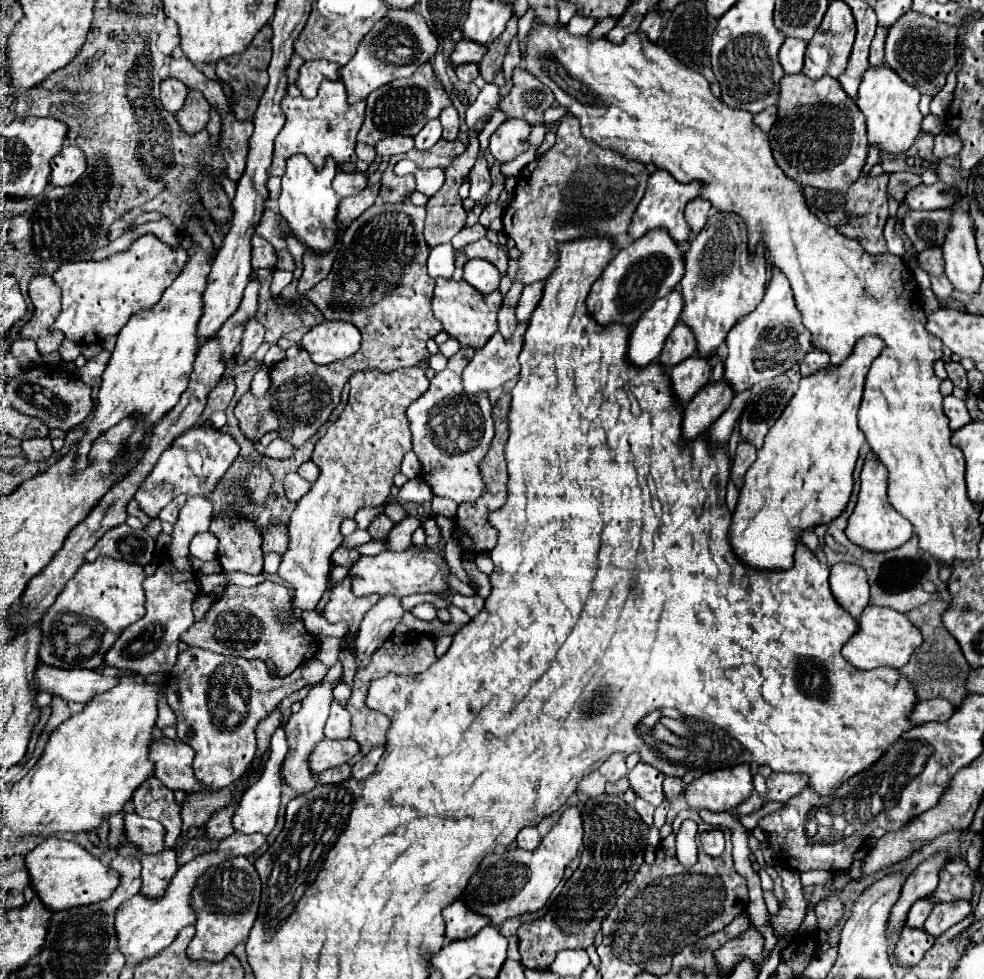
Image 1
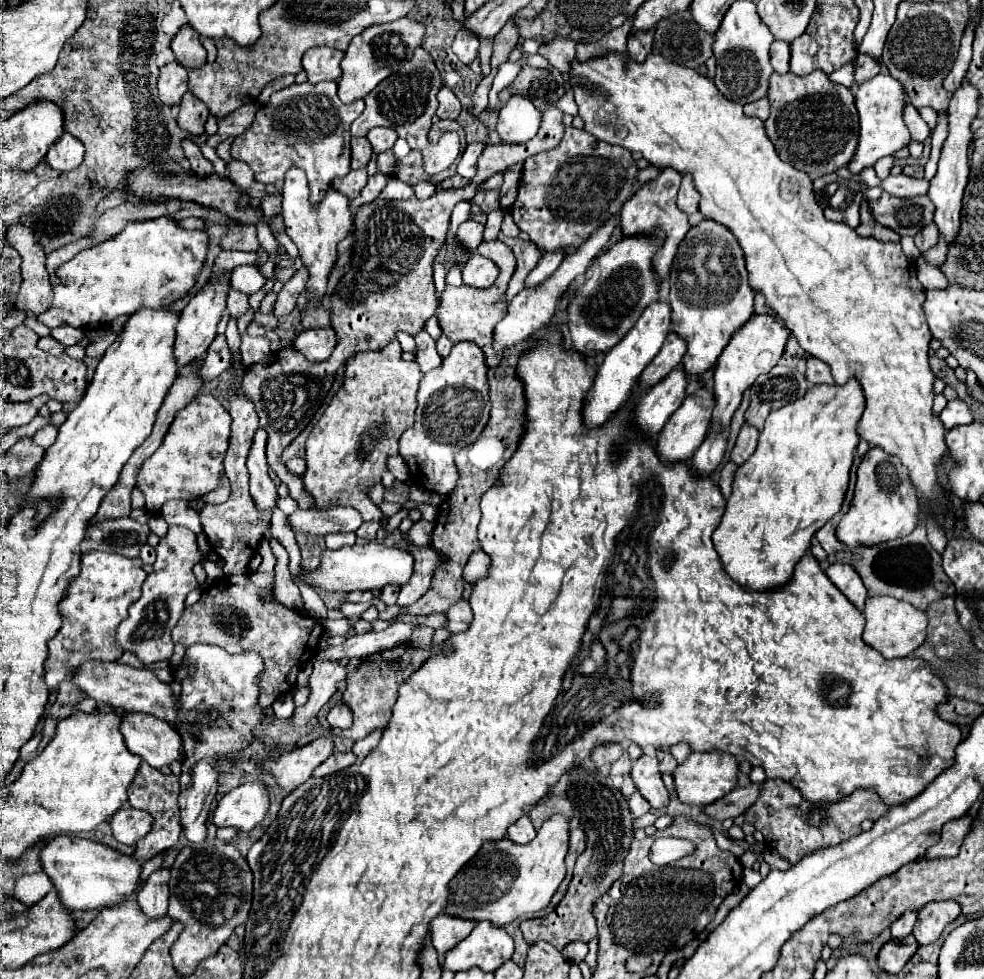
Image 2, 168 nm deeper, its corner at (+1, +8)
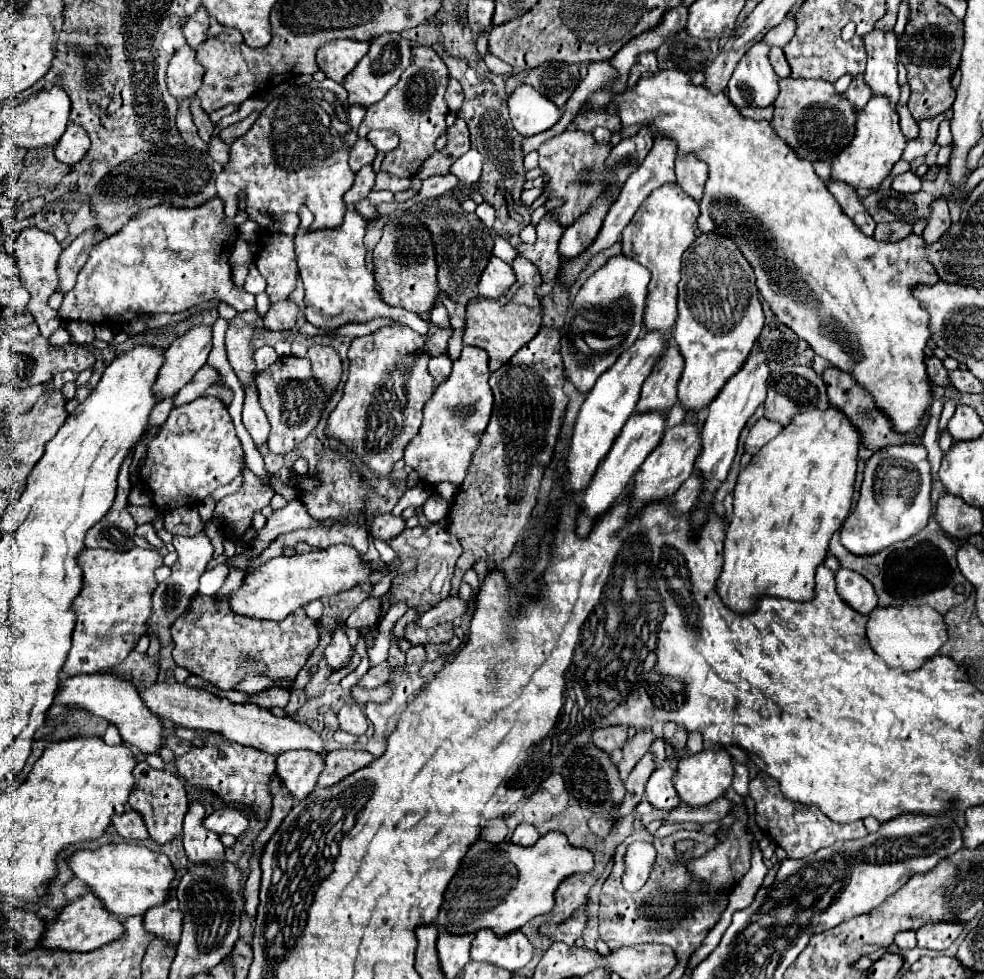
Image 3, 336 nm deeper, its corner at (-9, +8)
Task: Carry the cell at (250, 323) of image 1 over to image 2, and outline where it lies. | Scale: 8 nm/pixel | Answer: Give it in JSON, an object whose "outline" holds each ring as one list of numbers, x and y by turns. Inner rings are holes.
{"outline":[[231,288,231,294,229,294,229,298,227,298,227,310,229,310,229,316,237,320,237,316,243,316,245,312,251,310,249,298,247,298,247,296,241,296,237,290]]}

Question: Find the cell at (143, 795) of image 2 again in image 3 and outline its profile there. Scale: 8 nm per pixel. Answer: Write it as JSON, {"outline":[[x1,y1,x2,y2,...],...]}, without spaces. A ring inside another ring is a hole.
{"outline":[[139,762,133,770,133,776,135,776,135,786,133,786,133,792,127,800,127,804,133,810,139,810,139,814,143,816,143,822,147,826,149,836,157,844,165,844,165,842,171,842,173,838,181,836,183,818,185,818,185,812,187,812,185,782,175,774,151,768,147,762]]}

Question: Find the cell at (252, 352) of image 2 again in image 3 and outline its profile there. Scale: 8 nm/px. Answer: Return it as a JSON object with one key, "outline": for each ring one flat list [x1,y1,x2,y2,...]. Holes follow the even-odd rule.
{"outline":[[219,196,197,208,159,204,137,212,127,226,93,246,77,284,63,296,61,318,89,324,111,324,125,316,177,314,209,298,231,304,237,312,255,308,255,296,231,280,229,256,237,240,237,226,225,222]]}

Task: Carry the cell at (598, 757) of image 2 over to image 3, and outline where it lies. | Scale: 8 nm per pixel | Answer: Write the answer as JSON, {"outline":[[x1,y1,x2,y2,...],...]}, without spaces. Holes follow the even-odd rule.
{"outline":[[607,726,593,732,593,744,607,754,611,754,615,748,621,748,627,740,627,726]]}

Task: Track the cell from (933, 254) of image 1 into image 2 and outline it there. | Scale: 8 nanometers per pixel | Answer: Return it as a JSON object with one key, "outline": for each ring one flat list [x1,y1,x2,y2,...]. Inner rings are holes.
{"outline":[[929,224,925,226,917,236,915,236,915,246,919,250,931,250,933,246,937,246,939,242,939,232,937,232,937,226,935,224]]}

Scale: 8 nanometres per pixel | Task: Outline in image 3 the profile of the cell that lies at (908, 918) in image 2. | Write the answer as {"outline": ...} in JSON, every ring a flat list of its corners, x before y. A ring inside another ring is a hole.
{"outline":[[911,930,899,932,899,934,895,936,895,946,901,948,901,950,911,950,911,948,915,948,915,944,917,944,915,932,911,932]]}

